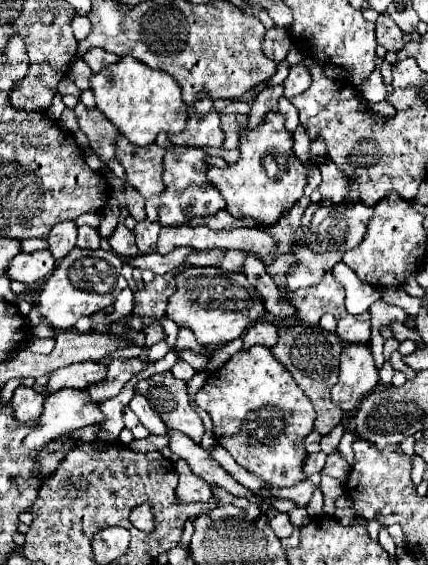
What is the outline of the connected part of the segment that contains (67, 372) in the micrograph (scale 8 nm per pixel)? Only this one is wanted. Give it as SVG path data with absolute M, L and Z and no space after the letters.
M79 362L63 366L55 372L51 372L51 378L45 386L49 392L57 392L61 388L75 388L85 390L89 384L103 380L107 374L107 366L101 366L97 362Z

